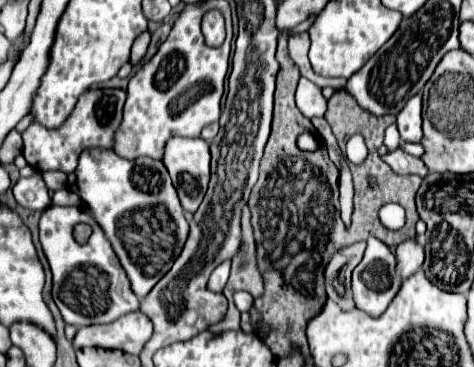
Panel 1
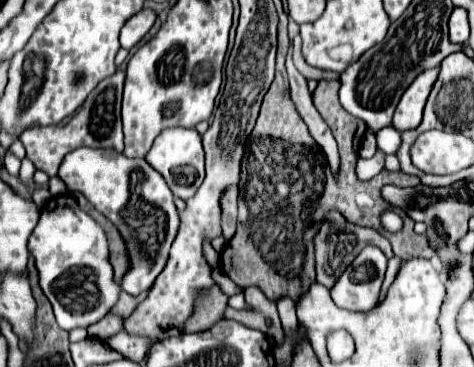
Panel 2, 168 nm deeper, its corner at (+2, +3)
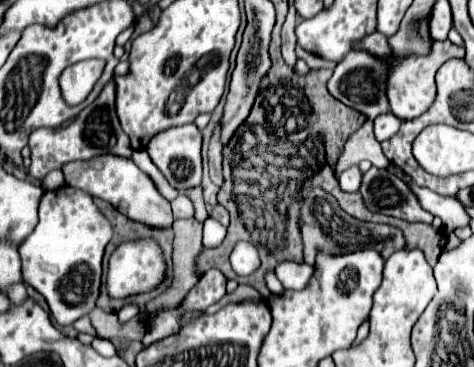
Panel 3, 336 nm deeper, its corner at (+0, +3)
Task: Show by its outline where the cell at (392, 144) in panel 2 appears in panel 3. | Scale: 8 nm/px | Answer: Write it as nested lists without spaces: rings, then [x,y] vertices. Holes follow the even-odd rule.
[[[393,112],[379,114],[379,116],[375,118],[375,138],[377,138],[379,142],[387,140],[387,138],[391,138],[391,136],[399,130],[399,126],[401,126],[401,120],[399,120]]]

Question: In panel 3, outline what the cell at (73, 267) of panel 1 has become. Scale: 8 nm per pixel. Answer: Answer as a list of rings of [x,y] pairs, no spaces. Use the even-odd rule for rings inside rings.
[[[61,186],[41,196],[39,224],[19,246],[21,272],[23,282],[47,300],[57,324],[69,326],[95,308],[101,286],[101,260],[111,236],[111,224],[99,212],[91,194]]]

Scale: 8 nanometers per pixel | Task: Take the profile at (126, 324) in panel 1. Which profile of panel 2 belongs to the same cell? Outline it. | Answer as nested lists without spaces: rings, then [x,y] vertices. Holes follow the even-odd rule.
[[[107,314],[103,320],[99,320],[97,324],[91,324],[87,328],[89,336],[99,338],[99,340],[107,340],[121,330],[123,330],[123,318],[119,314]]]

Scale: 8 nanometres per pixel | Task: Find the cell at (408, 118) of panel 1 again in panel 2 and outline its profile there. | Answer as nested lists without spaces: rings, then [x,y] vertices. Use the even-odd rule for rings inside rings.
[[[439,68],[425,70],[405,90],[405,94],[401,96],[401,102],[395,110],[395,116],[393,116],[393,128],[397,128],[399,132],[405,132],[405,130],[413,130],[413,128],[419,126],[423,106],[425,106],[429,92],[431,92],[431,86],[437,78],[437,72],[439,72]]]

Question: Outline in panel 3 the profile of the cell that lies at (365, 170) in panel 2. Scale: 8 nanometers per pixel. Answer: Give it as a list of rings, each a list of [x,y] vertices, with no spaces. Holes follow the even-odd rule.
[[[353,166],[353,168],[343,170],[337,176],[337,180],[339,180],[339,186],[343,188],[343,192],[357,192],[361,186],[361,172],[357,166]]]

